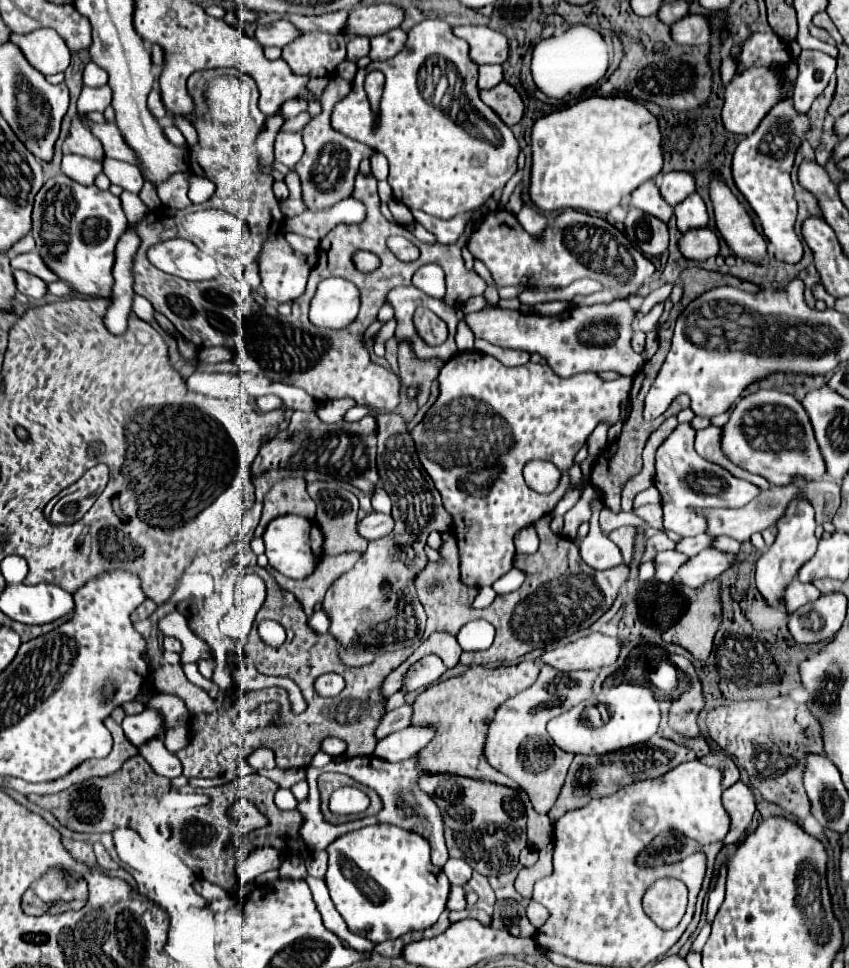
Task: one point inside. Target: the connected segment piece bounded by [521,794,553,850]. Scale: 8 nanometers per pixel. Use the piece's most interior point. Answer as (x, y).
(539, 829)

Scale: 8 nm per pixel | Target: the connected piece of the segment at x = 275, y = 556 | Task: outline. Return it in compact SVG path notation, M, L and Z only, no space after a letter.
M285 514L275 518L265 534L265 554L269 558L269 566L279 570L283 576L287 578L295 578L295 580L305 580L313 574L313 570L317 568L319 560L323 558L323 532L321 526L315 520L309 520L305 516L297 516L297 514Z

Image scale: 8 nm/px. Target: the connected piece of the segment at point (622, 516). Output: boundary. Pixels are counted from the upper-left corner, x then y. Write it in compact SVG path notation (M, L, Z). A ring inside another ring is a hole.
M603 507L599 516L599 524L602 530L610 533L621 526L643 527L645 521L639 518L634 511L614 513L609 508Z

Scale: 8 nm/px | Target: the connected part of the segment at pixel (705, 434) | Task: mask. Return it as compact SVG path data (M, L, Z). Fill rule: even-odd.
M707 426L705 430L699 430L697 436L695 436L695 450L697 450L697 454L703 456L705 460L713 462L713 464L723 466L723 468L729 470L733 476L743 478L743 480L749 480L749 482L755 484L757 488L767 490L767 488L769 488L769 482L767 482L763 476L751 474L751 472L747 472L747 470L741 470L739 466L735 466L733 462L729 462L729 460L725 458L725 454L721 452L719 438L721 438L721 428L717 428L717 426Z

